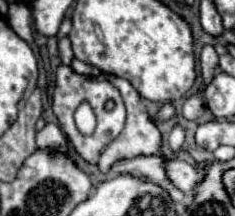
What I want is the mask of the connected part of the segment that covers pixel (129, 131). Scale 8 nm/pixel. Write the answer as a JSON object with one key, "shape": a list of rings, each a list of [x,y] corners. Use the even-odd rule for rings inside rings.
{"shape":[[[97,75],[95,79],[107,79],[111,81],[123,95],[123,101],[125,101],[125,107],[127,107],[127,123],[125,123],[125,129],[119,133],[119,137],[115,141],[109,143],[109,147],[101,153],[101,159],[97,163],[99,171],[105,175],[111,171],[111,165],[117,163],[117,161],[123,161],[123,159],[133,159],[133,157],[139,157],[139,155],[159,155],[159,157],[165,157],[163,155],[163,145],[161,145],[161,131],[157,129],[155,121],[149,117],[145,105],[141,103],[141,97],[139,93],[133,89],[133,85],[121,77],[115,77],[115,75]]]}

